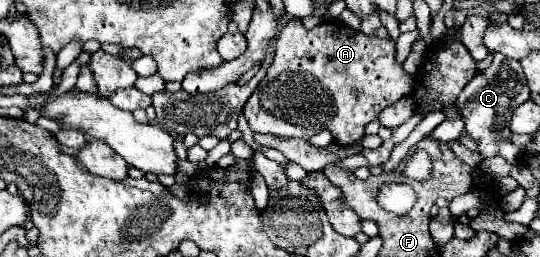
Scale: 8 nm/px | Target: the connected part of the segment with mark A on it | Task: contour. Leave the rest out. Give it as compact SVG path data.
M290 19L276 39L274 63L250 95L244 117L256 133L310 139L328 129L338 145L348 147L364 137L364 127L382 109L412 89L414 79L396 63L394 41L358 33L340 19L322 21L310 31L300 19Z

